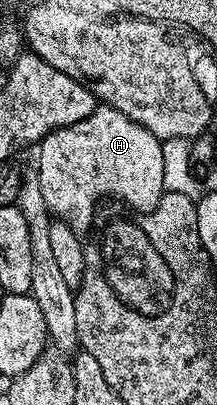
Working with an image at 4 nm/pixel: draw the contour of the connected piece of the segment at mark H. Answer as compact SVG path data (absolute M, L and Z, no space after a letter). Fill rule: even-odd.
M96 105L95 111L85 116L85 120L46 134L38 143L38 150L37 177L47 210L80 236L92 229L99 198L124 198L132 211L148 214L157 208L165 193L161 139L111 106Z

